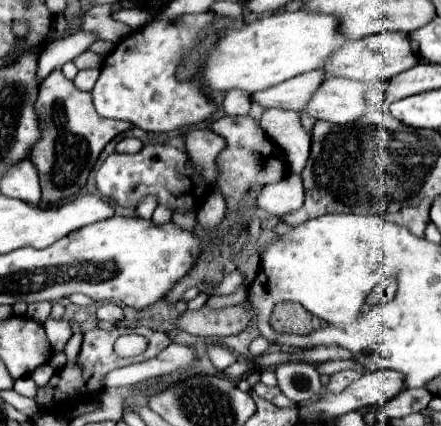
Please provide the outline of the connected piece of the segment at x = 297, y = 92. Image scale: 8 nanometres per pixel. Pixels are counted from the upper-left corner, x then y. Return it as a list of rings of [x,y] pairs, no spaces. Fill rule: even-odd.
[[[306,72],[304,76],[294,76],[284,84],[272,86],[268,90],[252,94],[252,98],[264,108],[282,108],[282,110],[304,110],[316,88],[328,78],[326,72]]]

